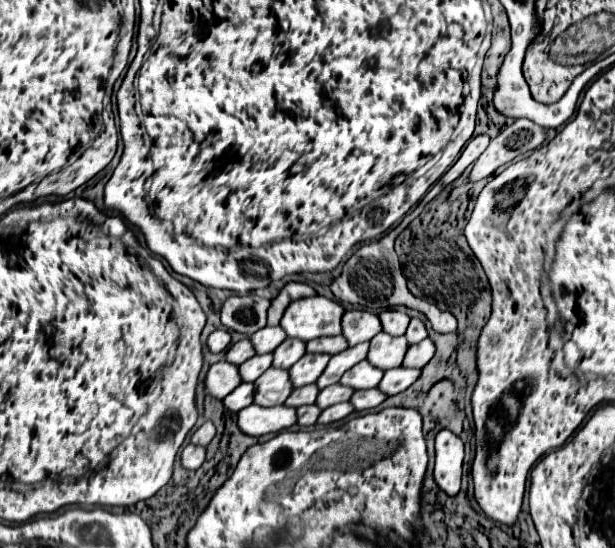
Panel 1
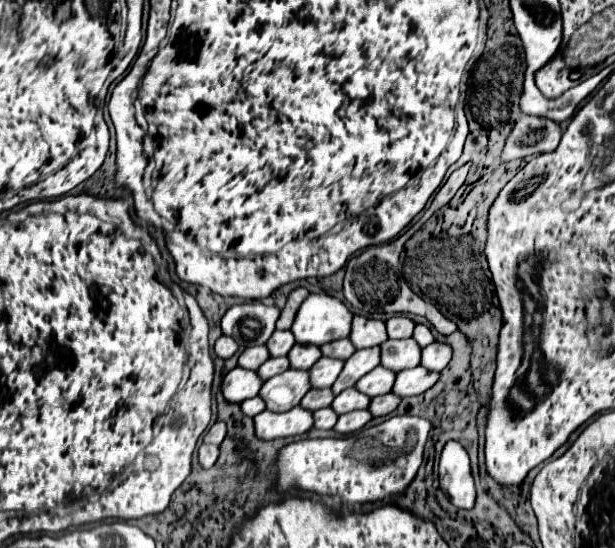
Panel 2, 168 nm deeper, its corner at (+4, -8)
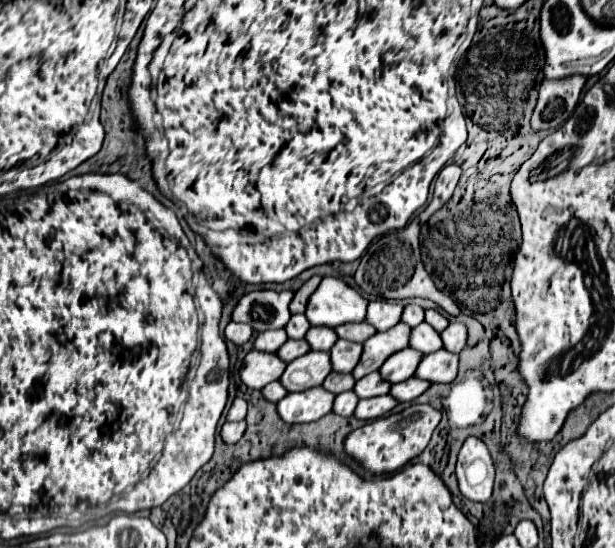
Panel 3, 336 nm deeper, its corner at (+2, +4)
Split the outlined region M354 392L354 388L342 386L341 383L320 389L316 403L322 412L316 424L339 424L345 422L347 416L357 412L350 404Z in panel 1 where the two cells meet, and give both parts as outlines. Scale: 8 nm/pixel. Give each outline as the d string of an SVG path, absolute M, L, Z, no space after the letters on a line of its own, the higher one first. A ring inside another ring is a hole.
M341 383L327 386L327 388L320 389L316 403L321 410L324 410L324 408L329 408L334 404L350 402L354 392L356 392L354 388L342 386Z
M350 402L334 404L333 406L329 408L324 408L324 410L322 410L316 424L339 424L341 422L345 422L347 416L351 416L351 414L354 414L355 412L357 411L355 411L355 407L353 407Z

